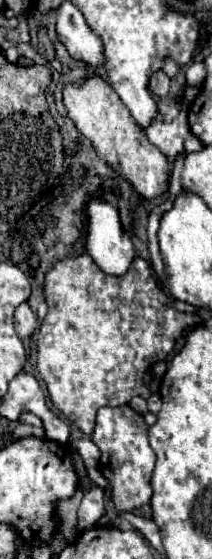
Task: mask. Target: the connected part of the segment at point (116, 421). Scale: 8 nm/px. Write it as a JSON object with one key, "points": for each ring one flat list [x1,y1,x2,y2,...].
{"points":[[128,404,124,406,104,406,98,410,96,428,92,432,92,442,100,448,100,472,108,480,112,490,112,500,116,506,116,512,134,512,136,508,142,508,144,504,150,504,152,498,152,470,156,462,156,454,148,444,148,424,144,418,134,412]]}

